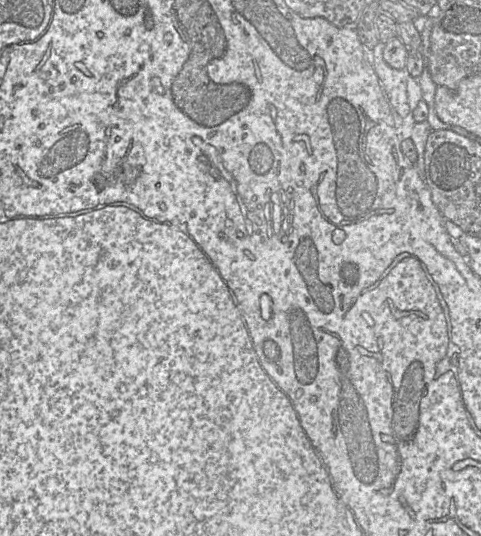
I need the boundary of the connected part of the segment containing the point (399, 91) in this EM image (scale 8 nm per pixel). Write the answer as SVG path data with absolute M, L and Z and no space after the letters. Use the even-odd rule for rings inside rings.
M379 42L373 49L373 68L391 107L402 117L411 113L407 97L408 72L405 69L394 69L383 59L386 43Z

